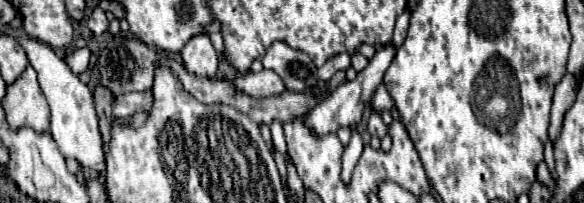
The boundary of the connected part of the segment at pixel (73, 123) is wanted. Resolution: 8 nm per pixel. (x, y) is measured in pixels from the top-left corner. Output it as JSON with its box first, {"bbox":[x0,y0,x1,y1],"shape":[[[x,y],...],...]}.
{"bbox":[18,37,106,171],"shape":[[[18,37],[18,41],[20,41],[20,45],[24,45],[28,61],[36,69],[38,83],[48,99],[48,105],[52,111],[52,137],[58,143],[60,153],[66,159],[76,159],[82,167],[88,167],[94,171],[106,169],[104,151],[102,151],[102,137],[98,131],[98,117],[94,111],[90,87],[84,85],[68,69],[68,65],[54,53],[54,49],[48,47],[46,43],[30,39],[30,37]]]}

